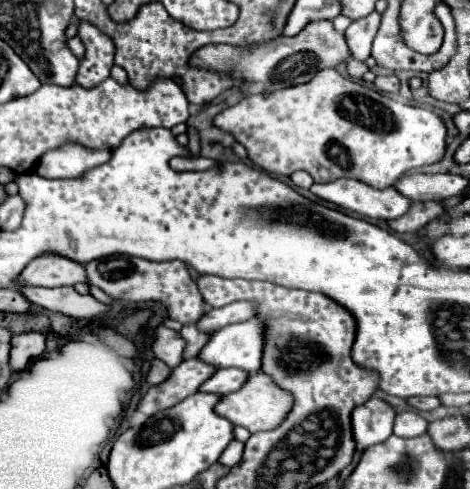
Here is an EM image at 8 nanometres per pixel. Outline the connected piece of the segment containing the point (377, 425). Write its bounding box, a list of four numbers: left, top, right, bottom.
[352,396,396,452]

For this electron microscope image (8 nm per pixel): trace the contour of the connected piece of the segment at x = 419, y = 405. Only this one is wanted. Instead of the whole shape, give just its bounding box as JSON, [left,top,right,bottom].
[408,397,440,410]

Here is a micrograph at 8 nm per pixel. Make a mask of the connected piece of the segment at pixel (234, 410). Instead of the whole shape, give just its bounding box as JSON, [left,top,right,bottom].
[216,374,294,432]

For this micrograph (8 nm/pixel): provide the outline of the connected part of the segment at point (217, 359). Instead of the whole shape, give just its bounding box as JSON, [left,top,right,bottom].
[200,316,266,370]

